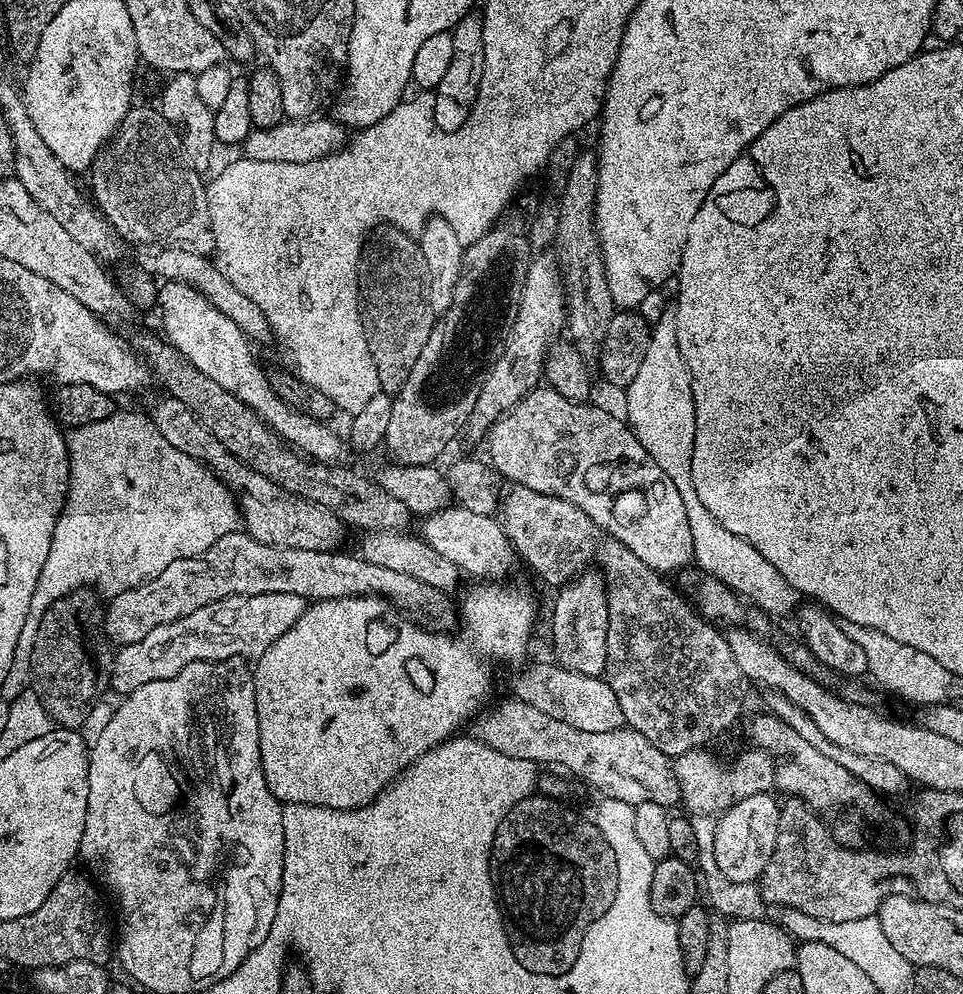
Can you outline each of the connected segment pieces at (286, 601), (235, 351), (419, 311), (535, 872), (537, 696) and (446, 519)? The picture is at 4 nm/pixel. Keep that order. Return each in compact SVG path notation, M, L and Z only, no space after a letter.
M254 594L253 596L231 596L218 602L210 602L202 606L202 610L194 610L194 614L186 614L186 618L178 618L178 622L166 622L166 626L158 626L158 630L150 630L142 642L130 642L123 645L113 655L110 669L110 688L119 694L127 694L138 690L138 686L146 686L146 682L158 682L166 678L174 678L190 662L199 660L235 660L237 658L248 662L260 656L298 618L302 618L306 607L304 597L298 594Z
M165 281L157 291L157 303L158 308L162 310L162 324L164 326L162 332L165 340L175 346L194 366L198 367L202 374L209 375L214 382L217 382L218 386L230 391L244 405L250 406L252 411L287 445L320 462L332 462L338 459L336 457L342 452L342 442L339 436L324 423L319 423L316 419L289 408L274 392L269 380L252 354L251 341L247 340L238 329L236 322L226 317L226 314L214 307L204 295L189 284Z
M380 226L369 235L363 252L360 254L360 317L366 334L370 354L374 358L374 370L378 370L381 393L395 394L406 382L430 330L436 324L438 315L430 306L432 269L424 256L419 243L409 233L400 228Z
M533 794L515 804L510 810L510 814L506 814L506 818L502 818L502 822L494 834L492 857L488 863L492 867L492 885L496 891L496 904L500 907L500 918L508 935L510 946L514 950L514 958L518 958L518 962L522 962L522 966L526 966L526 970L539 976L558 976L575 964L576 956L580 953L580 947L584 941L584 935L592 930L593 924L602 918L602 914L606 914L606 910L610 910L615 890L618 888L618 882L615 880L617 863L614 862L614 852L610 850L610 845L605 838L602 838L598 826L591 819L583 820L578 813L563 808L559 804L560 802L559 799L550 796Z
M555 662L547 663L532 664L525 672L518 673L512 680L511 695L534 706L534 710L542 710L542 714L550 714L550 718L558 718L558 722L566 722L566 726L574 726L574 730L606 734L625 727L622 706L618 706L618 697L610 690L607 679L578 674Z
M447 506L443 510L423 517L424 532L422 531L422 539L425 544L429 544L434 550L438 550L438 554L442 554L442 558L447 558L449 562L454 562L460 567L461 573L468 572L480 582L500 582L512 572L512 567L518 564L516 549L513 548L508 535L504 533L503 523L495 515L487 516L486 514L474 514L474 510L466 510L459 506Z

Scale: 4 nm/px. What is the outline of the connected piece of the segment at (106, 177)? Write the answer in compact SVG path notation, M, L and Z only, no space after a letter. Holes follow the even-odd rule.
M155 107L128 109L124 121L120 123L108 143L96 155L90 169L92 176L91 199L112 226L112 231L121 240L132 246L173 246L196 252L200 256L211 257L216 247L216 237L212 235L212 223L208 213L208 193L201 173L195 172L185 163L184 149L180 147L180 136L176 129L166 122L166 118ZM180 200L188 212L176 213Z

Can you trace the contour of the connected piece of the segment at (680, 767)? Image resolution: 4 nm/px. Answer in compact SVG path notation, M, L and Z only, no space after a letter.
M753 747L751 751L742 753L733 762L732 768L719 764L708 750L687 752L684 756L675 757L674 771L683 807L688 807L687 811L692 814L715 817L723 814L731 804L742 802L742 798L750 798L750 794L771 793L777 773L777 769L772 768L773 757L758 747Z

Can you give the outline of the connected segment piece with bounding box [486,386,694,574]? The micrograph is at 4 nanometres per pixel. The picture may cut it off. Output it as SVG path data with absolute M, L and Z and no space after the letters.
M537 386L488 429L487 459L491 467L505 481L512 480L508 482L513 485L574 502L578 510L582 510L596 523L601 533L609 532L620 548L642 558L648 568L661 574L676 572L687 564L691 565L694 560L694 541L690 518L686 518L686 502L682 502L678 486L670 482L662 466L650 458L646 446L638 442L632 429L617 416L611 416L604 408L595 408L592 402L576 404L562 398L562 394L550 387Z

